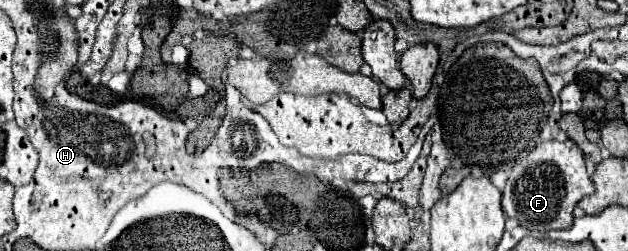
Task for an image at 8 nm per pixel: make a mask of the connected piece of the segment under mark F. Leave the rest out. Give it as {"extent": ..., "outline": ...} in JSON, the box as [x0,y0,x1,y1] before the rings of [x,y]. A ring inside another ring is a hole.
{"extent":[503,141,595,231],"outline":[[[545,141],[537,145],[521,163],[517,163],[503,189],[503,213],[519,221],[525,229],[551,231],[567,229],[573,223],[575,205],[595,191],[587,175],[583,151],[571,141]]]}

